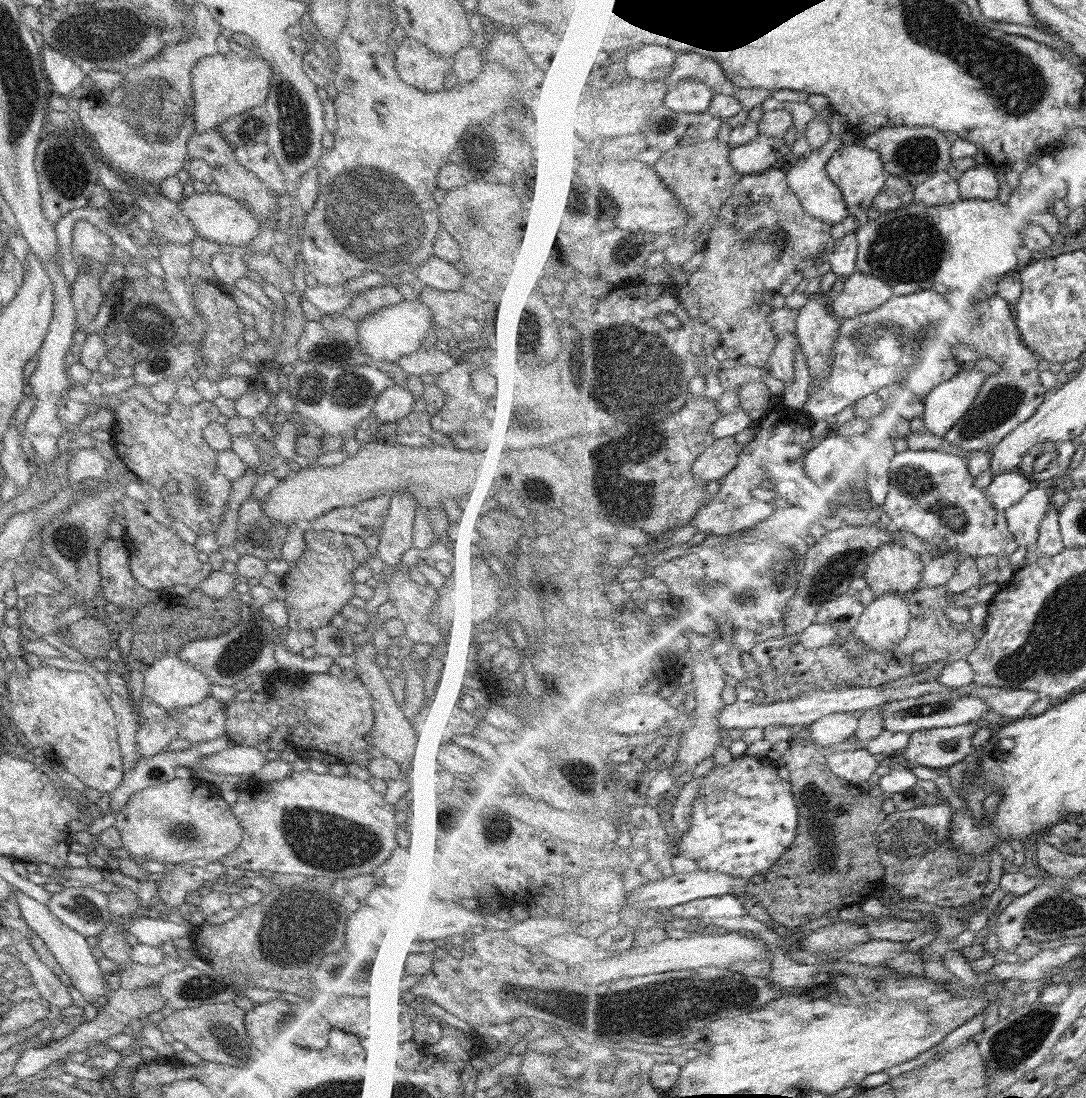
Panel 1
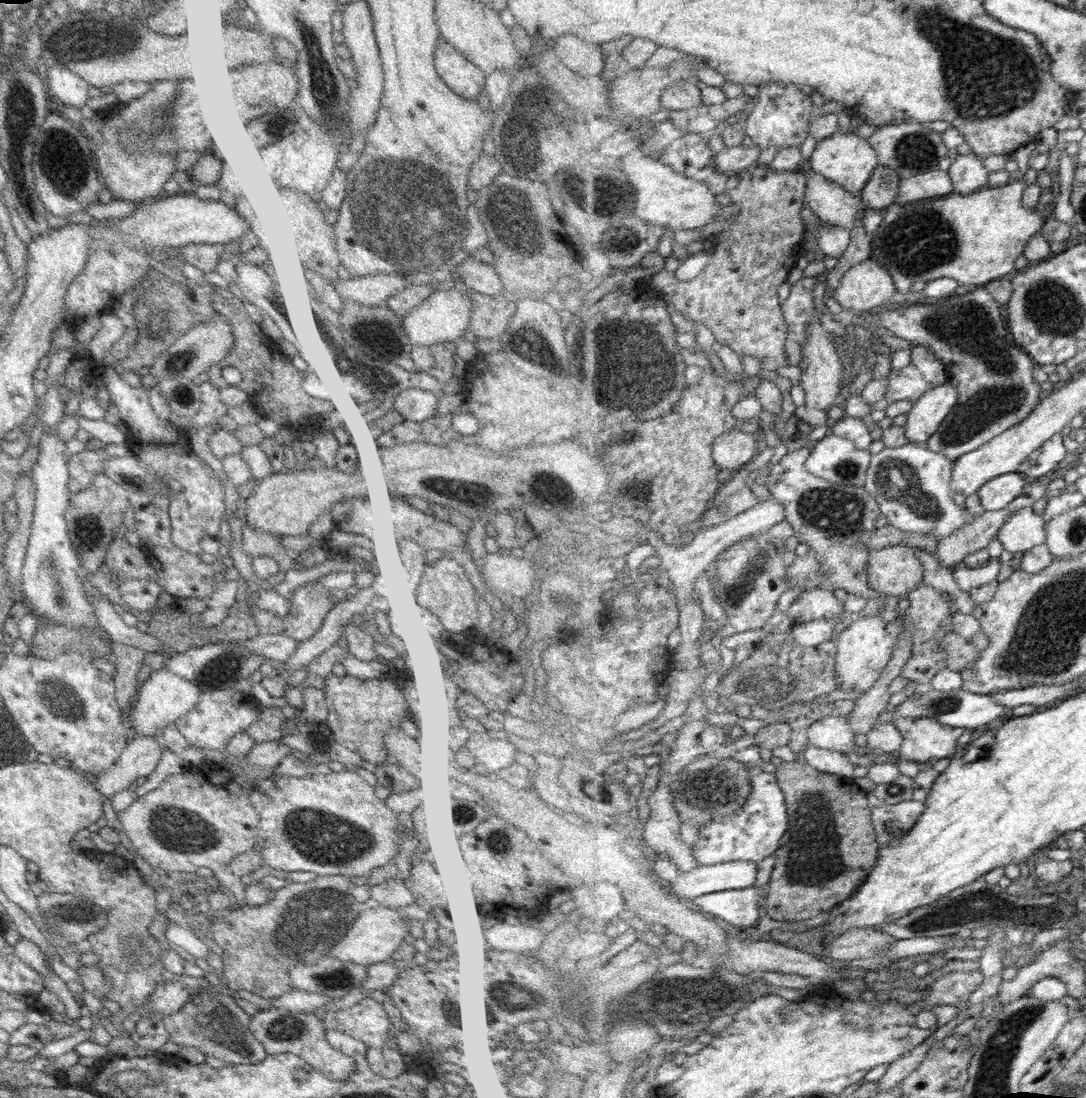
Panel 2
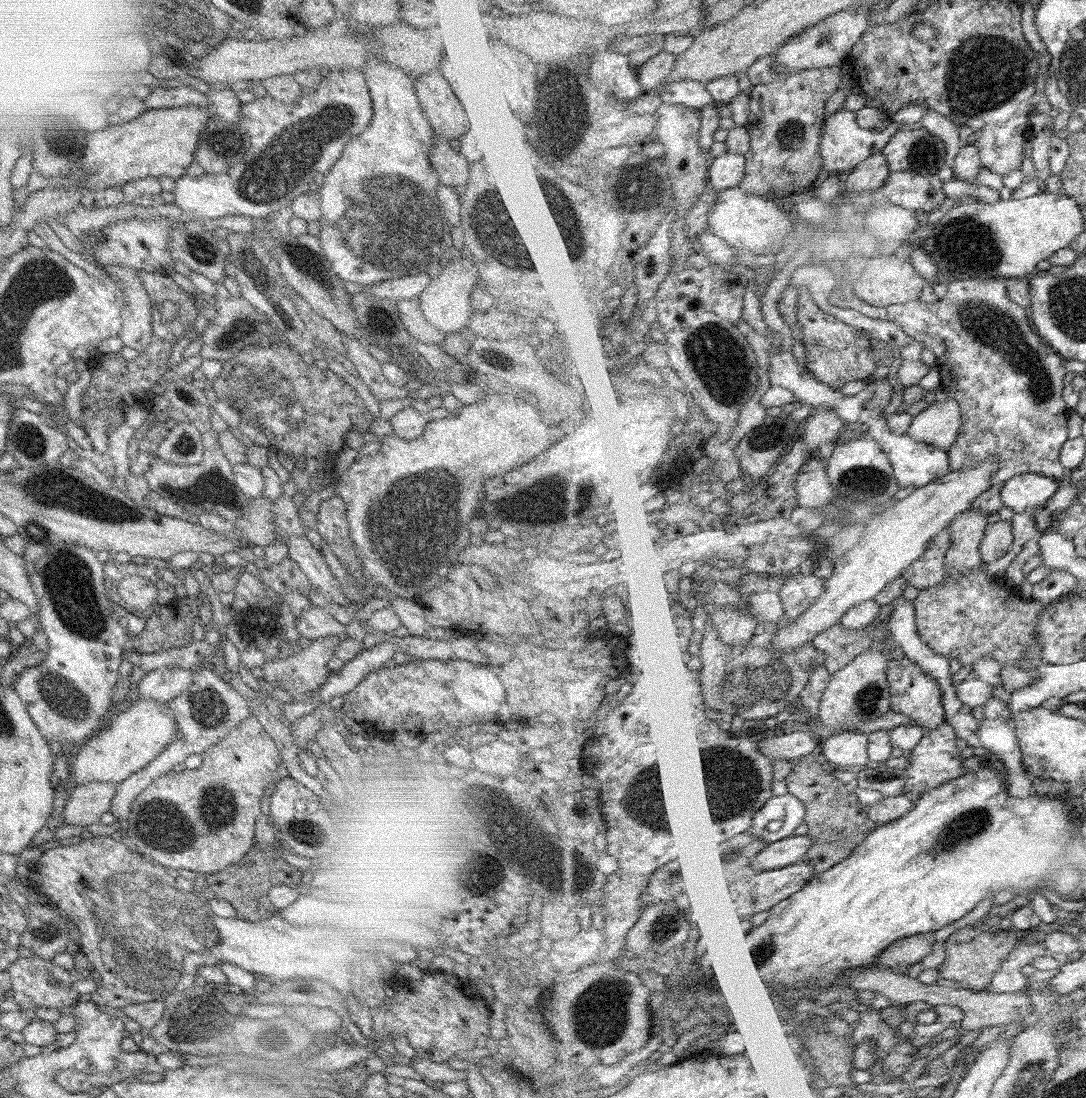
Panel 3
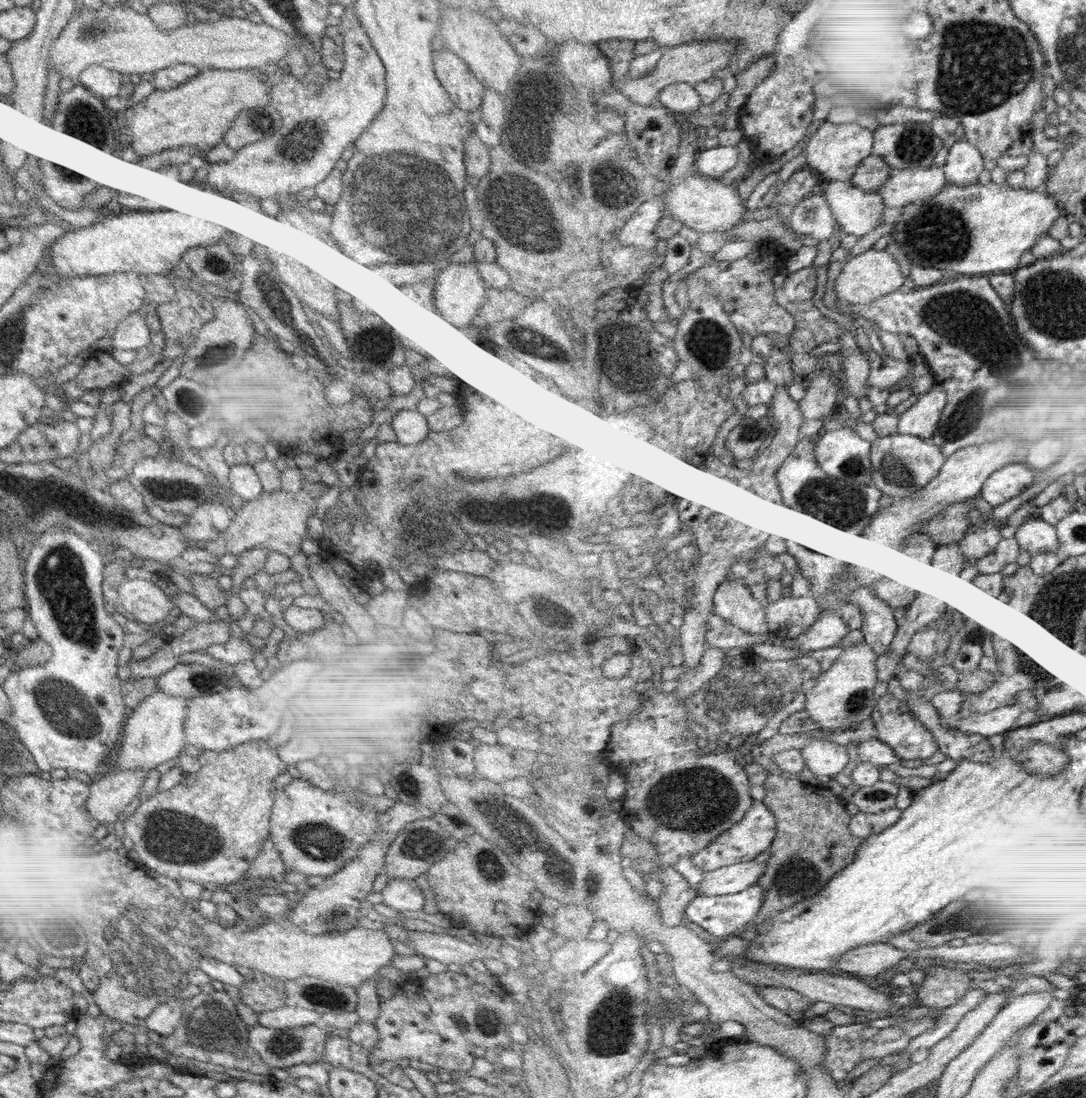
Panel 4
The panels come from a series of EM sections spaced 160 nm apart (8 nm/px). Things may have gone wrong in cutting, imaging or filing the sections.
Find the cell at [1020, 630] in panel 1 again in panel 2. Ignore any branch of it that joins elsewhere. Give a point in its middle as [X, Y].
[1040, 626]

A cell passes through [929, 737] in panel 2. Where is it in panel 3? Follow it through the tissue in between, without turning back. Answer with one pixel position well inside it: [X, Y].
[917, 693]

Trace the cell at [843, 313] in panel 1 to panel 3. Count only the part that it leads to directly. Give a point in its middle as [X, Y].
[889, 281]

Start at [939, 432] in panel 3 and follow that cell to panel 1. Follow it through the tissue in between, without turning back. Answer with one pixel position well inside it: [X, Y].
[947, 405]

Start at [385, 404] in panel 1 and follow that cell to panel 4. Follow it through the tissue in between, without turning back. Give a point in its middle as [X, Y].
[409, 427]

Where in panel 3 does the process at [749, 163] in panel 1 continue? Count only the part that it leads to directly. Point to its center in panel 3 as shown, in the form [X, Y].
[728, 171]

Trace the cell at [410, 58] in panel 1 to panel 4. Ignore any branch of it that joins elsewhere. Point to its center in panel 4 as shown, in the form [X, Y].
[461, 86]

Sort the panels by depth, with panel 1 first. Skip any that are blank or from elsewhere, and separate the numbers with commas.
1, 2, 4, 3

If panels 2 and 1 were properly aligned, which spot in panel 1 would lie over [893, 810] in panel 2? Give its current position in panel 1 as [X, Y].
[904, 810]

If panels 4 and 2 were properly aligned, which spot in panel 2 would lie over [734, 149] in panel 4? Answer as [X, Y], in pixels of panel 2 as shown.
[734, 155]

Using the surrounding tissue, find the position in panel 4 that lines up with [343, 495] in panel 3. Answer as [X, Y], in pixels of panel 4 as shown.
[349, 502]

